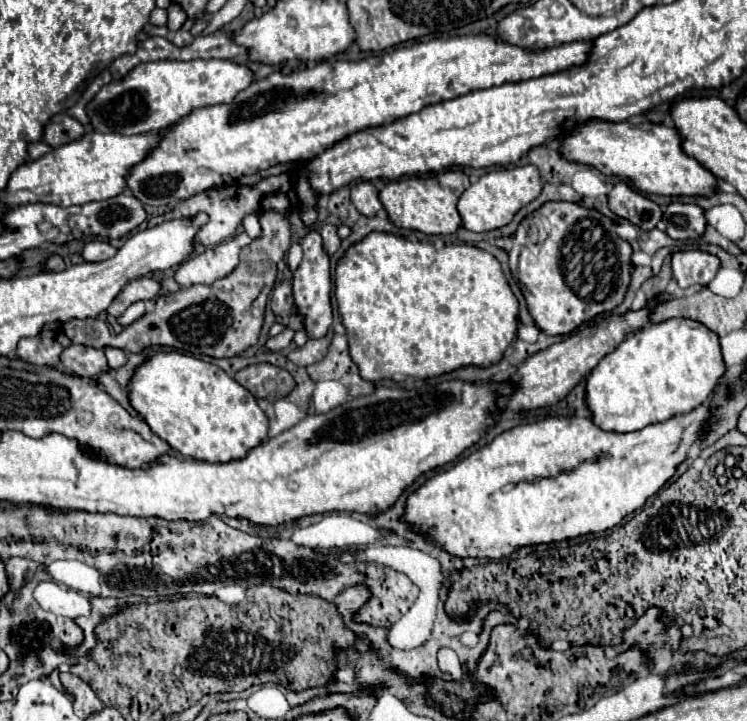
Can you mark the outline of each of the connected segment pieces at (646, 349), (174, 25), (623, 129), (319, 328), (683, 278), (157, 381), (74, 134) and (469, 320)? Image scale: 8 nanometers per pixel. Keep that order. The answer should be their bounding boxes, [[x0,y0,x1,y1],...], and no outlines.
[[587,319,725,433],[167,3,187,33],[559,121,719,197],[293,231,333,339],[673,251,719,289],[129,351,269,463],[43,113,85,147],[335,233,519,379]]

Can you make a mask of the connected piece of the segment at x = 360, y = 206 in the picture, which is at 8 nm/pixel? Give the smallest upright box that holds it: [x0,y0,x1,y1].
[351,181,381,217]

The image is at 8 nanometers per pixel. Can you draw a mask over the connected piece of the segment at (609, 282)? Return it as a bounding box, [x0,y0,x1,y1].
[509,201,631,335]

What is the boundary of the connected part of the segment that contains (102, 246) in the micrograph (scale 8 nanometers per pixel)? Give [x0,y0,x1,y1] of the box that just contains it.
[83,241,117,261]

